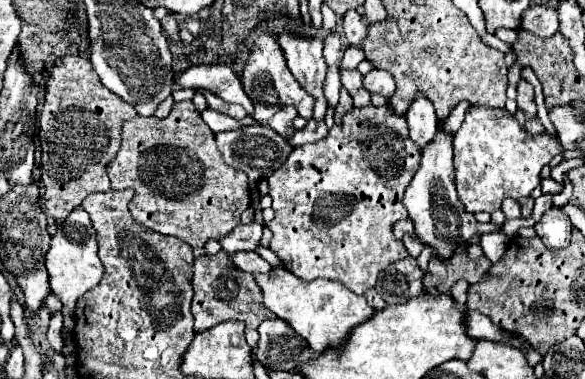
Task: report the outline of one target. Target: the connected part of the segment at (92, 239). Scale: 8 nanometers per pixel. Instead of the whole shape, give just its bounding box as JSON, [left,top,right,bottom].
[44,207,104,337]

